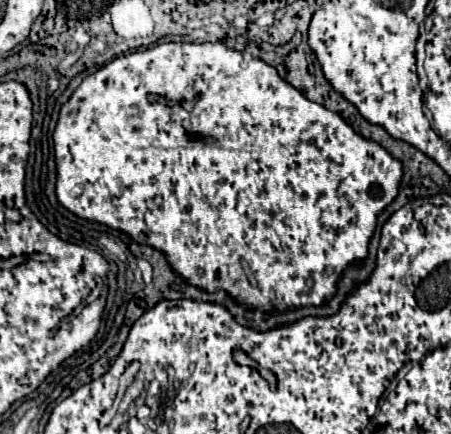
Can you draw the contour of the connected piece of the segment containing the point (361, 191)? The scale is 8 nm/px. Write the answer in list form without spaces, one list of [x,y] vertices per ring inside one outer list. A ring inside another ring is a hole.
[[[168,42],[156,44],[148,50],[120,56],[94,74],[86,76],[74,90],[70,100],[62,106],[60,118],[54,130],[56,152],[56,196],[58,202],[88,222],[106,224],[114,230],[128,234],[134,242],[160,250],[168,266],[186,282],[204,292],[226,292],[246,312],[278,314],[296,310],[302,306],[322,306],[330,302],[338,290],[346,268],[368,256],[368,244],[374,236],[378,214],[382,214],[398,196],[398,184],[402,182],[402,164],[386,152],[374,140],[358,136],[354,128],[336,112],[308,100],[300,90],[282,80],[270,64],[258,58],[244,58],[242,52],[226,48],[222,42]],[[160,94],[172,94],[172,106],[160,102]]]

